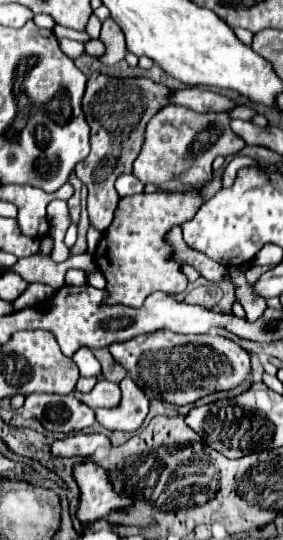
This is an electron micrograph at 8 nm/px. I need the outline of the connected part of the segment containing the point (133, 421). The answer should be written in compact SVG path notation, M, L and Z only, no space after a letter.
M128 376L120 382L120 390L122 390L120 406L96 409L96 422L108 430L136 430L144 422L150 402Z

